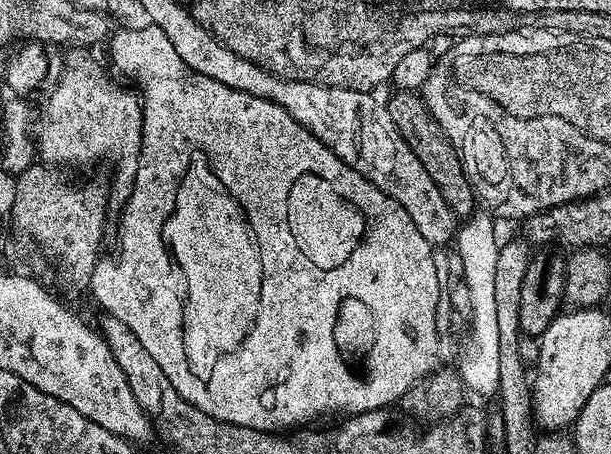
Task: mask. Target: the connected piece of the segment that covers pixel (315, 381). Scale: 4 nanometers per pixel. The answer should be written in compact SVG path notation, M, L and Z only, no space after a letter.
M113 34L108 39L111 61L124 74L135 75L146 86L146 92L141 92L140 95L142 101L142 148L138 158L136 181L132 185L130 199L120 208L122 220L118 223L118 252L115 253L114 259L99 258L96 269L92 273L92 281L88 288L89 294L94 294L95 301L106 310L105 314L109 318L120 321L125 327L132 329L132 333L140 340L140 345L144 345L144 350L160 364L160 369L164 369L164 377L168 377L168 381L172 381L172 389L176 389L176 393L180 393L180 397L184 397L184 401L188 401L188 405L196 405L196 409L208 413L208 417L216 417L220 421L228 421L232 425L244 425L245 427L272 433L277 429L294 429L299 425L309 424L306 423L309 419L314 419L317 415L330 415L333 411L346 411L344 413L377 411L397 404L410 387L416 385L426 375L429 375L440 363L438 361L438 334L440 334L440 328L437 325L436 311L437 302L440 301L440 291L444 283L443 280L438 280L438 267L434 264L432 244L425 239L423 233L420 233L408 213L397 201L390 199L372 181L366 180L356 169L352 169L348 164L345 164L333 152L332 148L326 147L308 128L301 127L280 105L274 104L272 100L264 100L253 96L251 93L238 92L236 89L222 85L216 80L210 80L207 76L198 75L194 71L187 69L174 71L177 55L175 46L170 47L171 44L142 43L142 39L117 39Z

